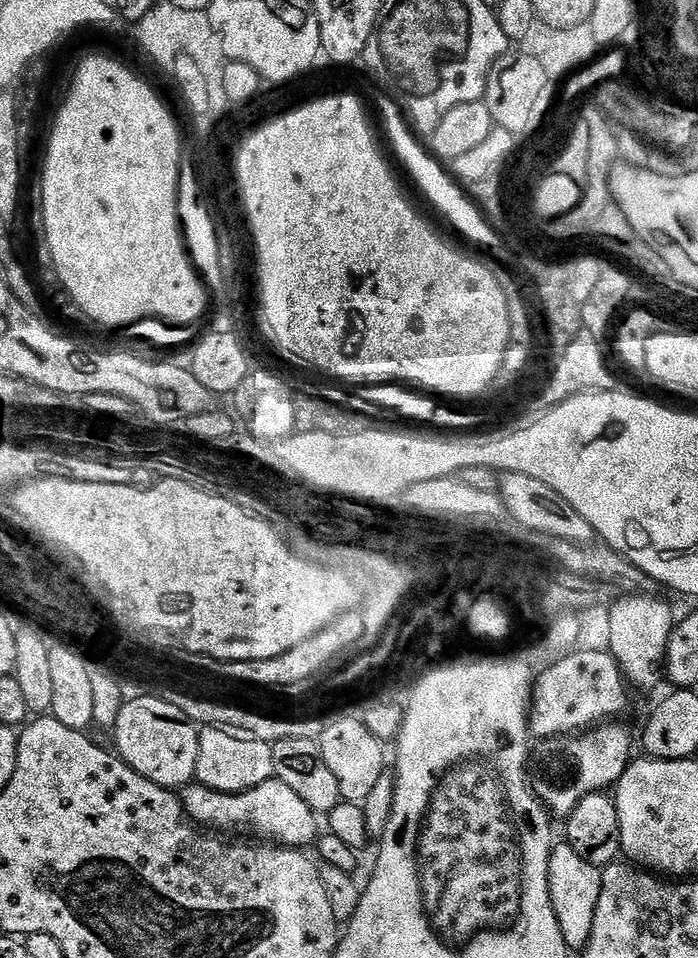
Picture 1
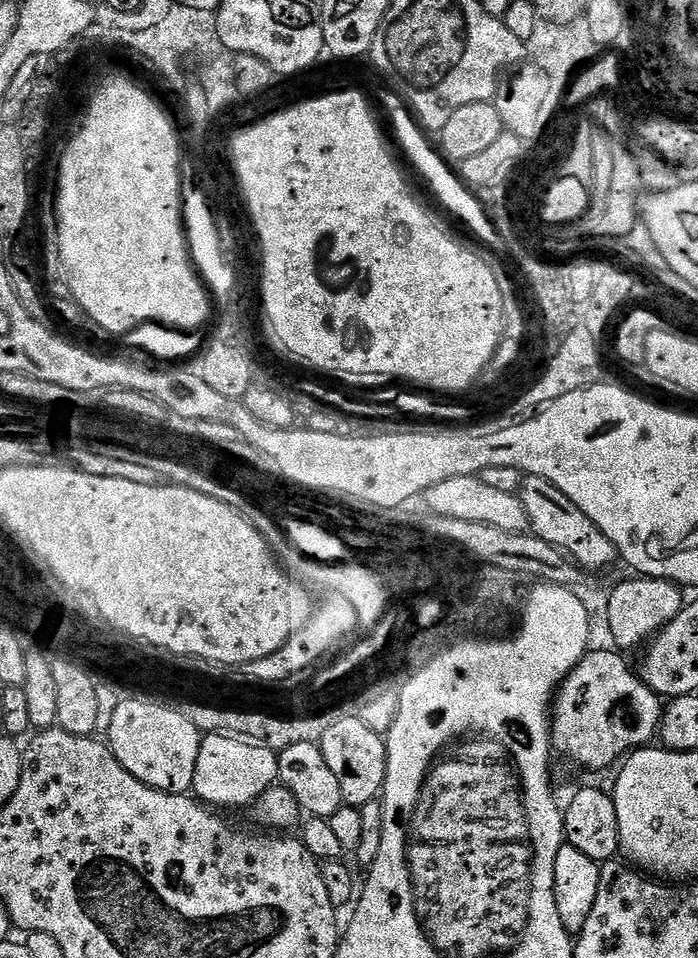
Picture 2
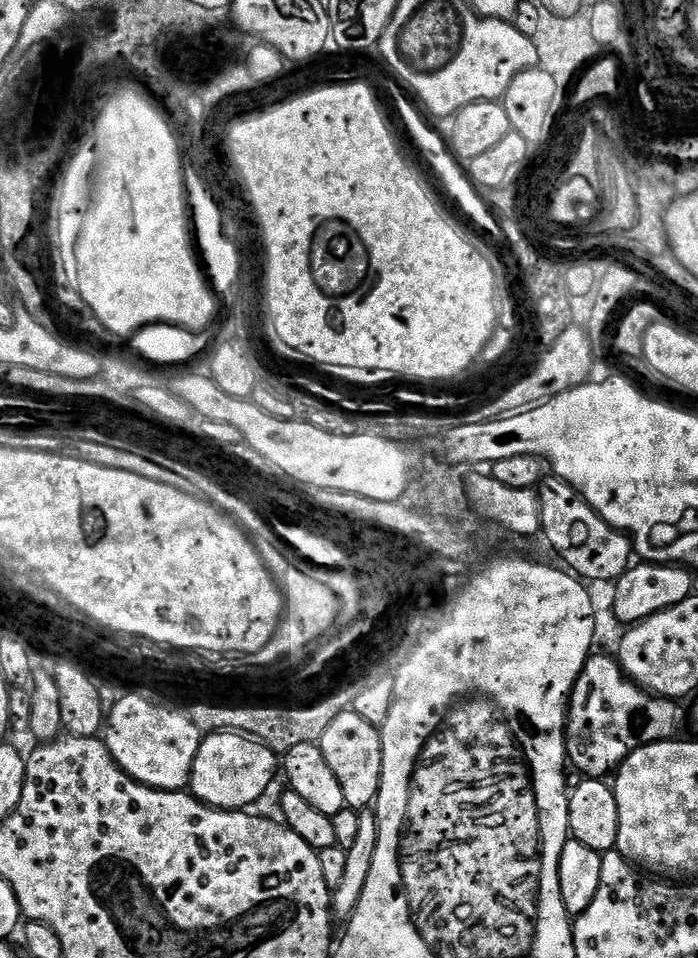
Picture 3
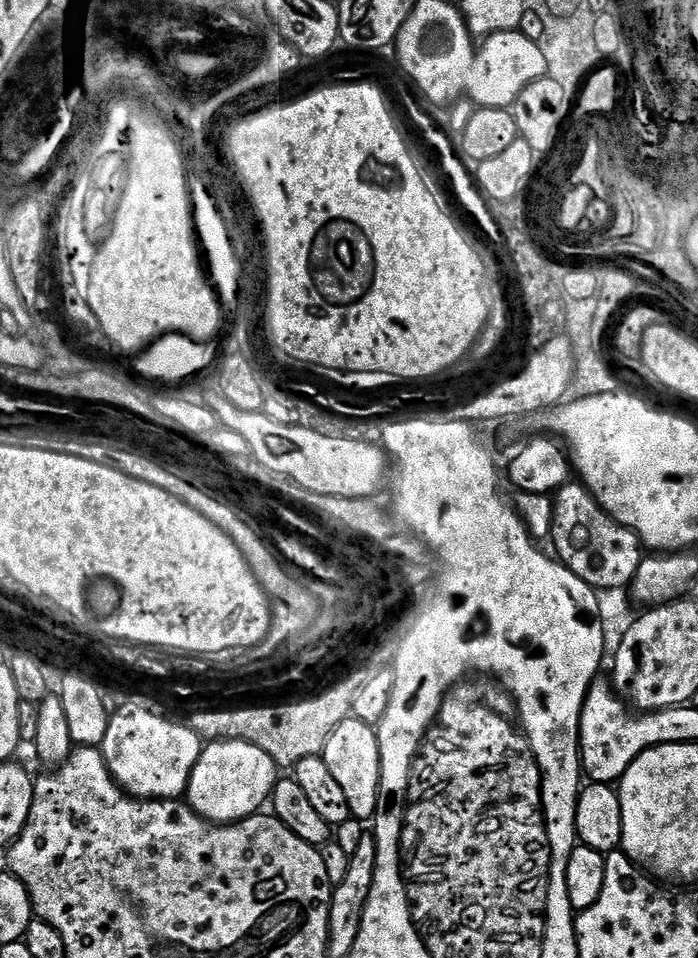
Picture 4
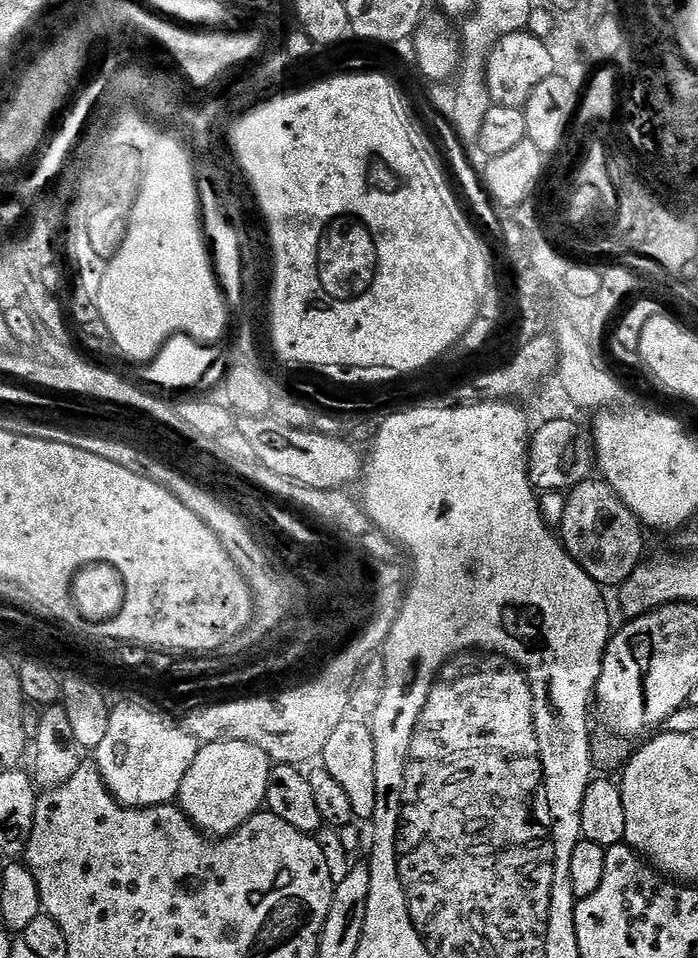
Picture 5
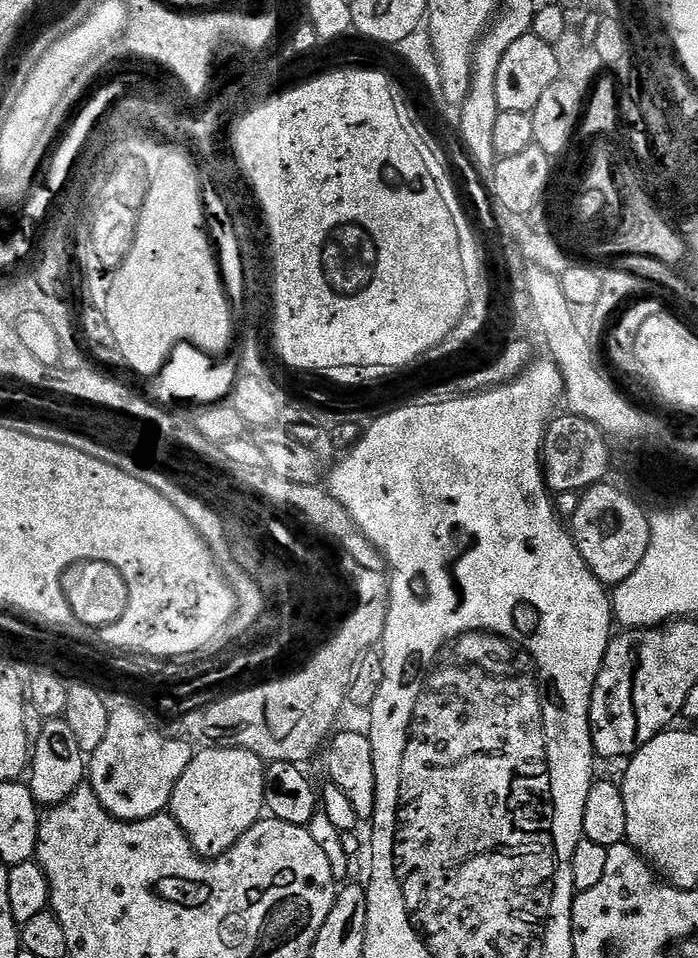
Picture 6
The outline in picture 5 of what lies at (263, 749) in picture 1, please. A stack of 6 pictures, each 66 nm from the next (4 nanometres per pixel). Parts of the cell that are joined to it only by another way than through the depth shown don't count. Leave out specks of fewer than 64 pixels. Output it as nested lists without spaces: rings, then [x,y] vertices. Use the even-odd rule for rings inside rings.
[[[214,742],[203,745],[190,770],[186,770],[186,778],[182,778],[178,806],[201,833],[211,834],[216,838],[228,836],[265,807],[266,786],[272,766],[267,754],[258,750],[258,746],[250,746],[250,742]]]

